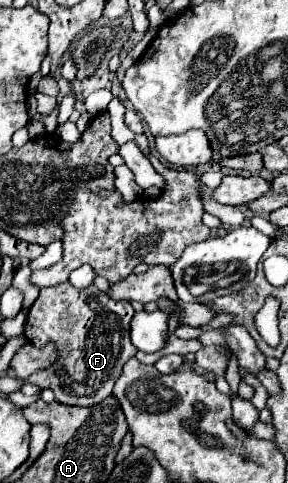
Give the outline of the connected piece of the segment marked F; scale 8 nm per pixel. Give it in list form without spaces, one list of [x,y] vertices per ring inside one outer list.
[[[65,281],[61,285],[41,289],[37,301],[29,309],[27,323],[25,323],[25,337],[37,349],[43,349],[45,345],[55,345],[57,359],[49,367],[31,373],[27,381],[41,389],[49,387],[55,393],[55,401],[63,405],[91,407],[91,405],[101,403],[107,395],[111,395],[113,385],[119,379],[123,365],[137,353],[137,347],[131,343],[131,335],[129,335],[133,315],[135,311],[129,301],[115,301],[103,291],[99,291],[95,285],[87,289],[75,289],[71,283]]]

